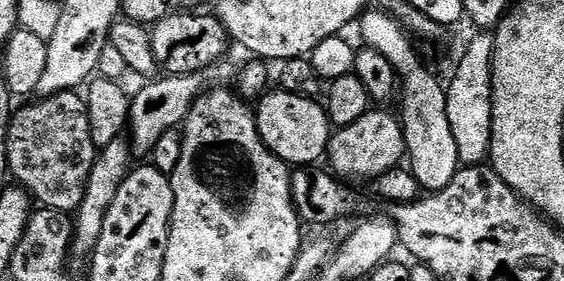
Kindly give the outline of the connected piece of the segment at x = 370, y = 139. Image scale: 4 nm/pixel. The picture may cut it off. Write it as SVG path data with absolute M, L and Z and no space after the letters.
M371 111L365 113L360 119L356 119L356 123L341 126L331 136L328 150L328 162L330 161L331 165L329 165L329 168L342 179L350 179L346 177L371 177L371 179L383 177L389 169L399 168L406 156L405 135L402 133L402 122L396 119L393 112L390 114Z

